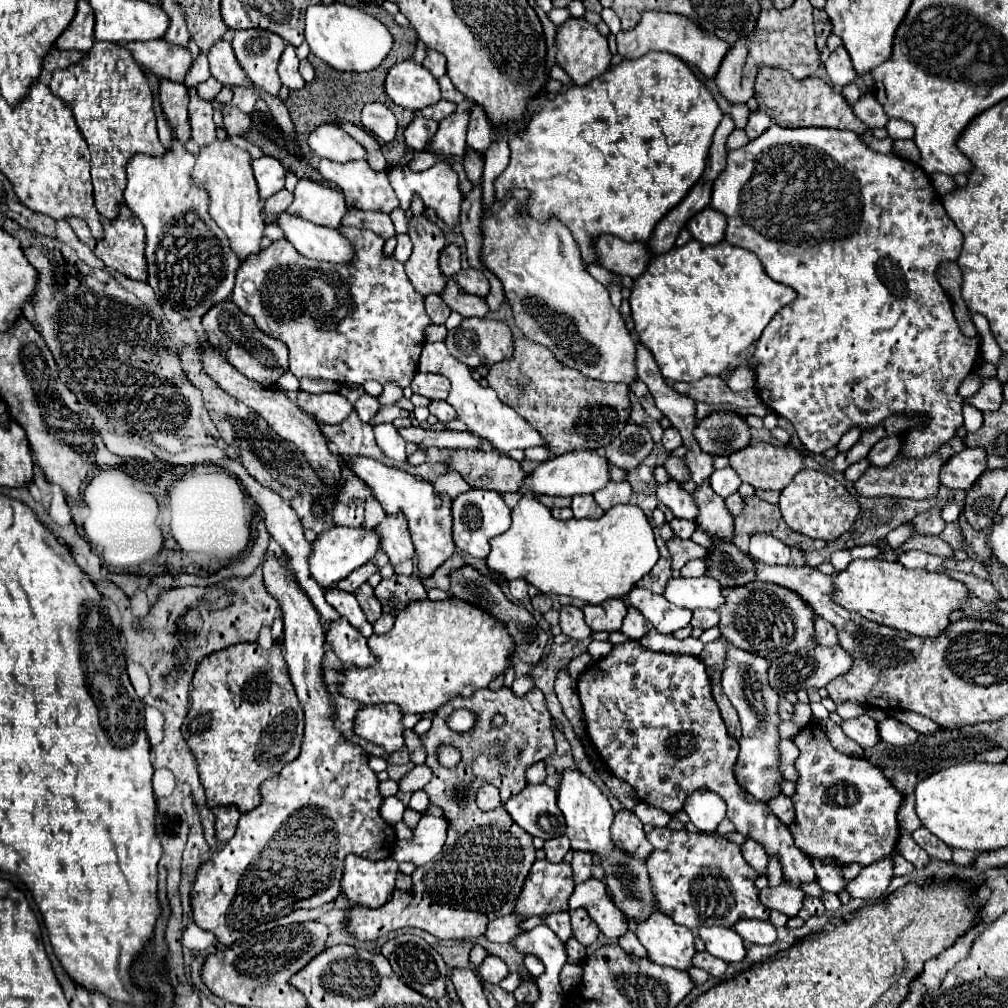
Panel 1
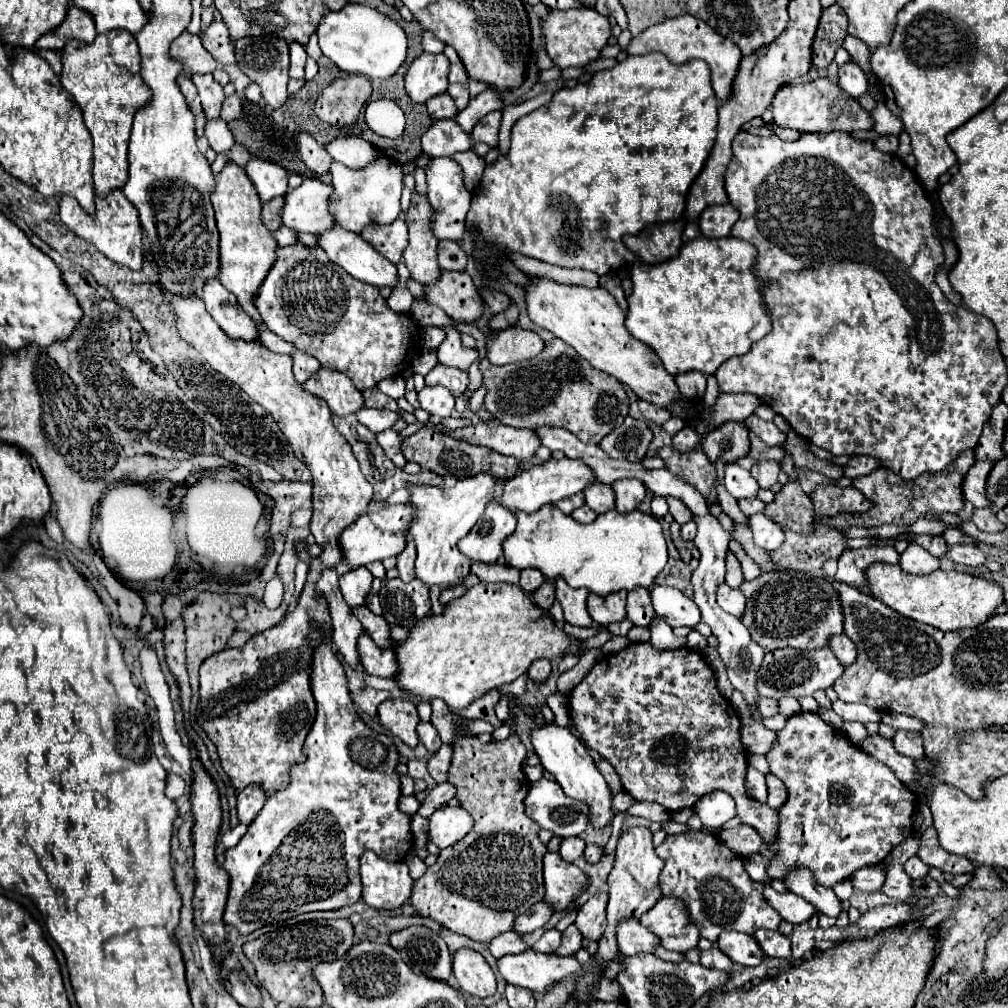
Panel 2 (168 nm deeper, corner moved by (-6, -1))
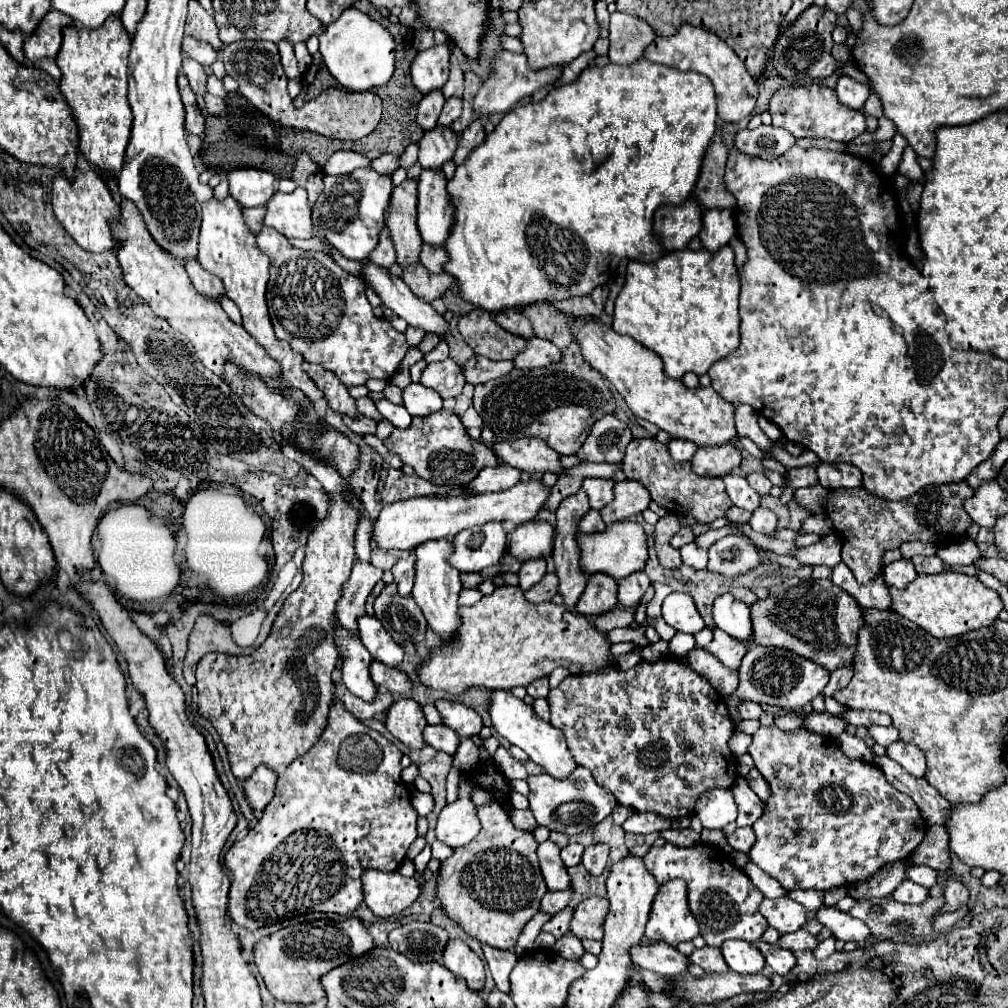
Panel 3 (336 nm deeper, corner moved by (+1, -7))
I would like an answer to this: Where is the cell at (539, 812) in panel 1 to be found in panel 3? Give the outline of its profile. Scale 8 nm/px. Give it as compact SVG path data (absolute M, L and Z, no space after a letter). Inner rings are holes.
M577 767L577 773L573 773L569 779L563 781L555 781L549 775L531 775L527 779L529 783L529 809L537 821L537 825L543 825L551 831L563 833L567 837L579 835L583 831L587 831L589 827L601 823L605 817L609 817L609 813L613 811L613 807L617 805L617 799L613 797L613 793L605 787L601 787L595 777L583 769Z

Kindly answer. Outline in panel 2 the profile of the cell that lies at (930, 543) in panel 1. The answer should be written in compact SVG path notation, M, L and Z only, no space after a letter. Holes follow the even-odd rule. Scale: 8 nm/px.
M952 545L946 557L968 567L982 567L986 563L986 553L980 551L976 545Z

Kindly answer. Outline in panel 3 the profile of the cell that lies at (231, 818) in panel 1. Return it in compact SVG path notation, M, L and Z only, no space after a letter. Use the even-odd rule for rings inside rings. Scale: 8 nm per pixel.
M257 767L257 771L243 783L245 799L255 815L259 815L267 807L267 803L273 799L275 781L277 781L275 771L269 771L267 767Z

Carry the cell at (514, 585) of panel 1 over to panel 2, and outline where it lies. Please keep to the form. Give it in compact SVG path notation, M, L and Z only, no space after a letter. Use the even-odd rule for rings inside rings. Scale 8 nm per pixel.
M522 569L522 577L520 577L520 587L526 591L526 593L532 593L536 591L542 583L546 581L546 577L538 571L538 569Z

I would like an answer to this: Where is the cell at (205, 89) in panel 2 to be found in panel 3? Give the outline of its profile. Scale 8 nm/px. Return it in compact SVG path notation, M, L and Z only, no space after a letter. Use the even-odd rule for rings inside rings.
M183 55L183 71L189 79L193 93L199 95L199 97L205 97L207 95L207 73L205 73L205 69L197 61Z

